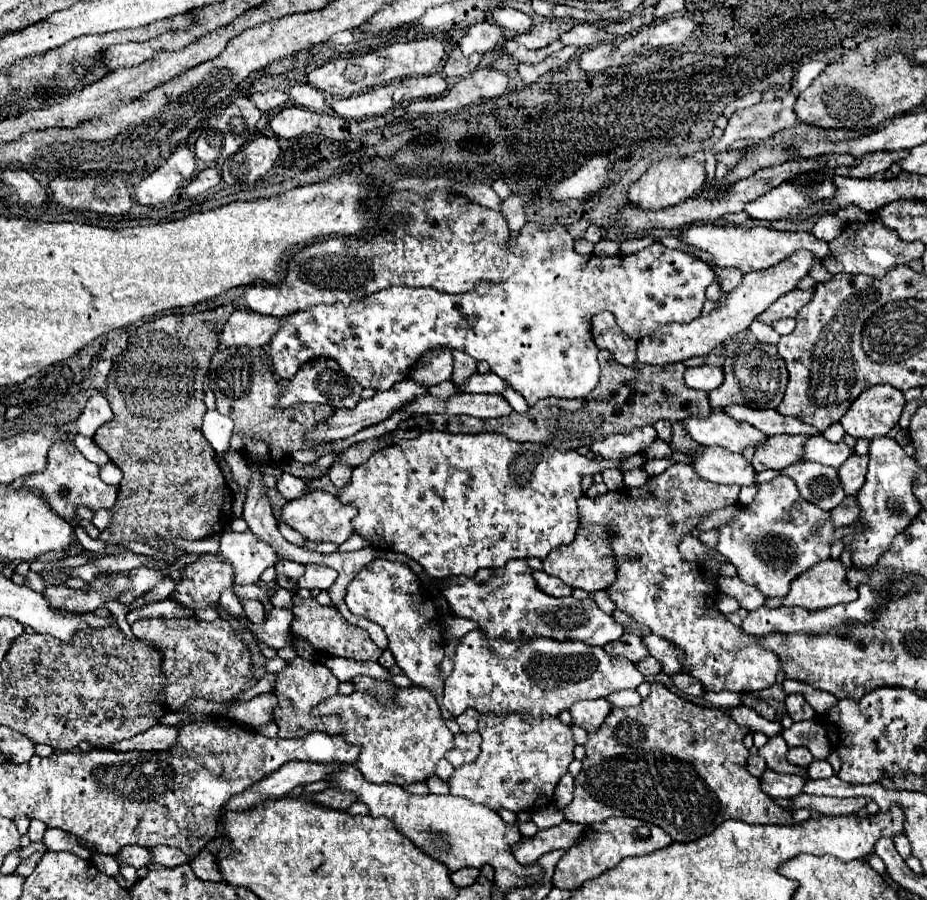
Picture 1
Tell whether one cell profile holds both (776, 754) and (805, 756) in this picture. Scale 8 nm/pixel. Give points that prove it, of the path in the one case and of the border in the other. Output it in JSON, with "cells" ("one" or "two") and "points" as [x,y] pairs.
{"cells":"two","points":[[789,748],[789,751],[787,752],[788,761],[791,764],[803,767],[806,770]]}

